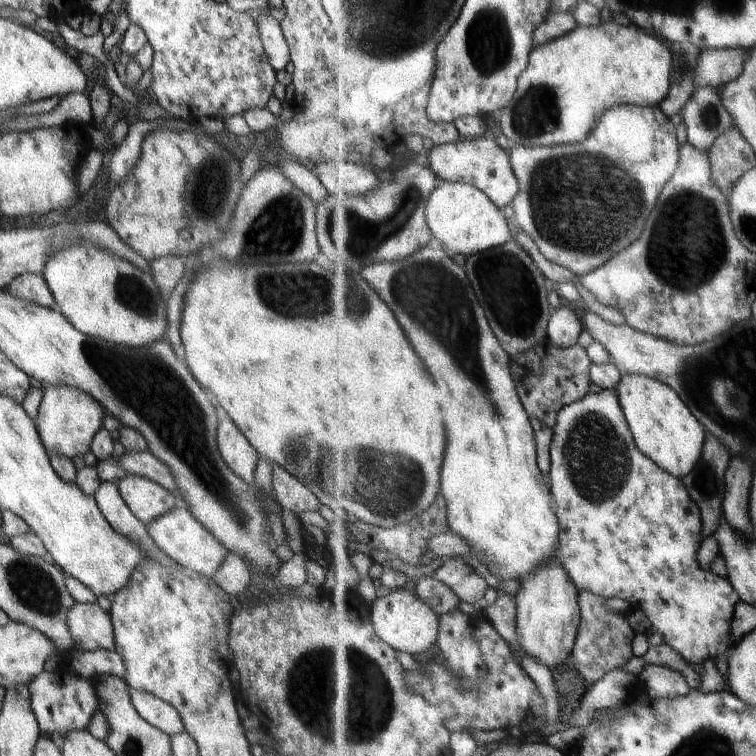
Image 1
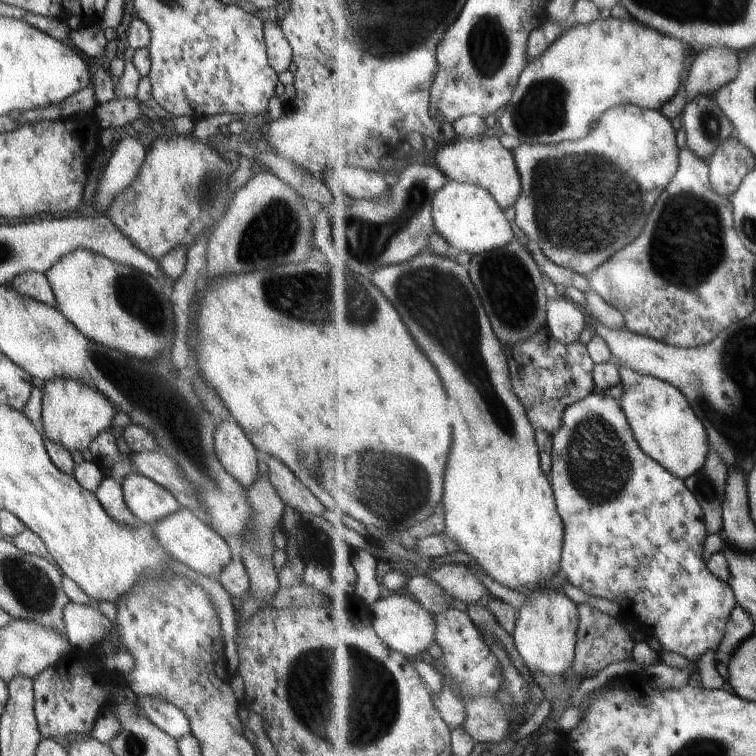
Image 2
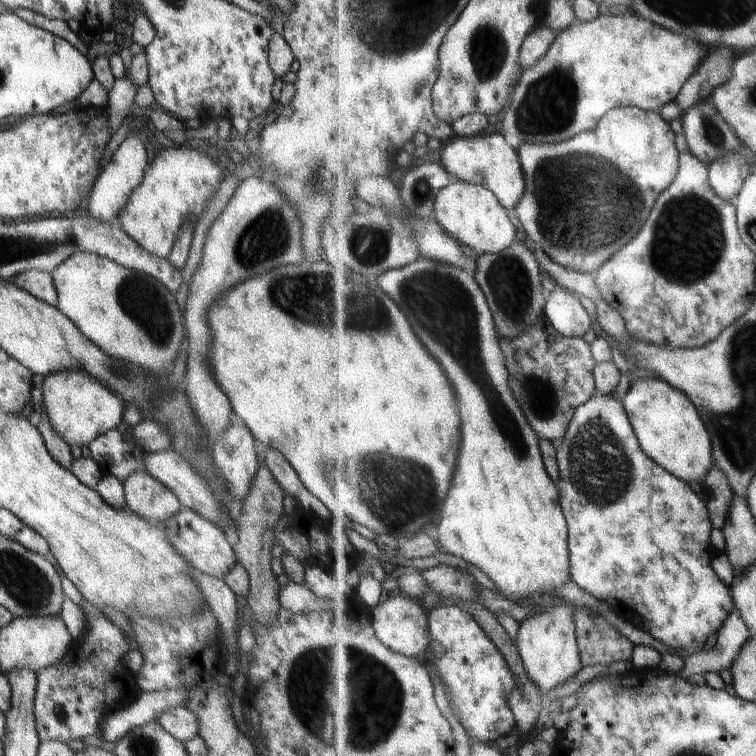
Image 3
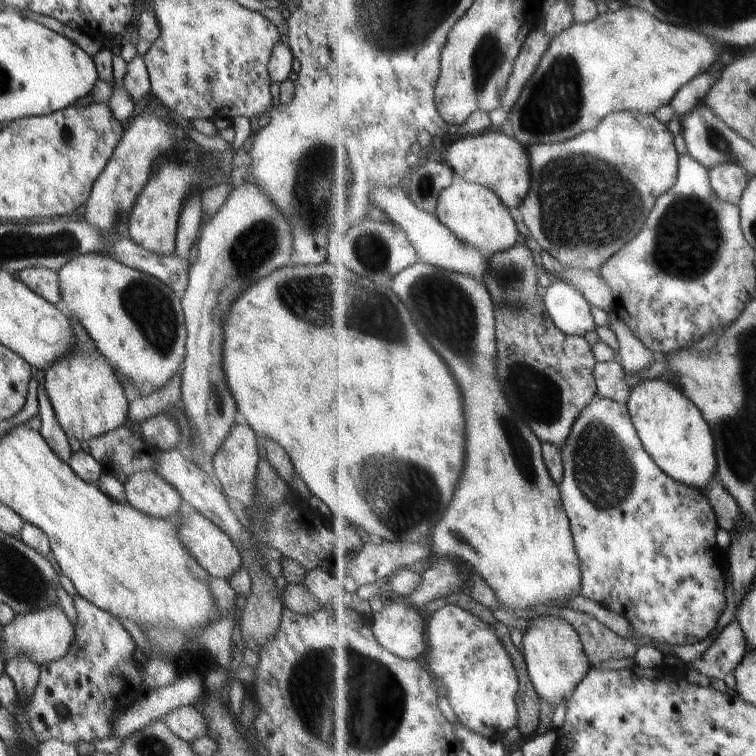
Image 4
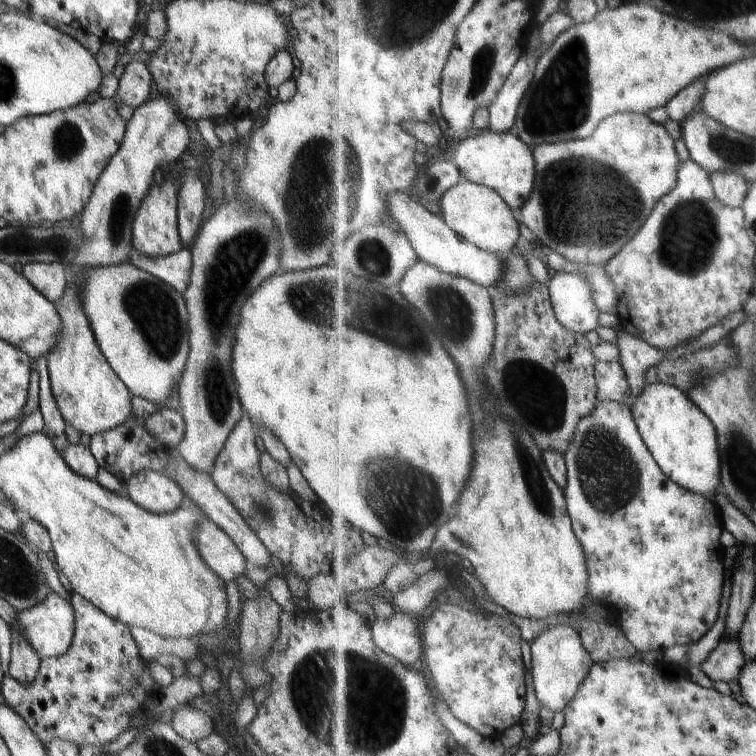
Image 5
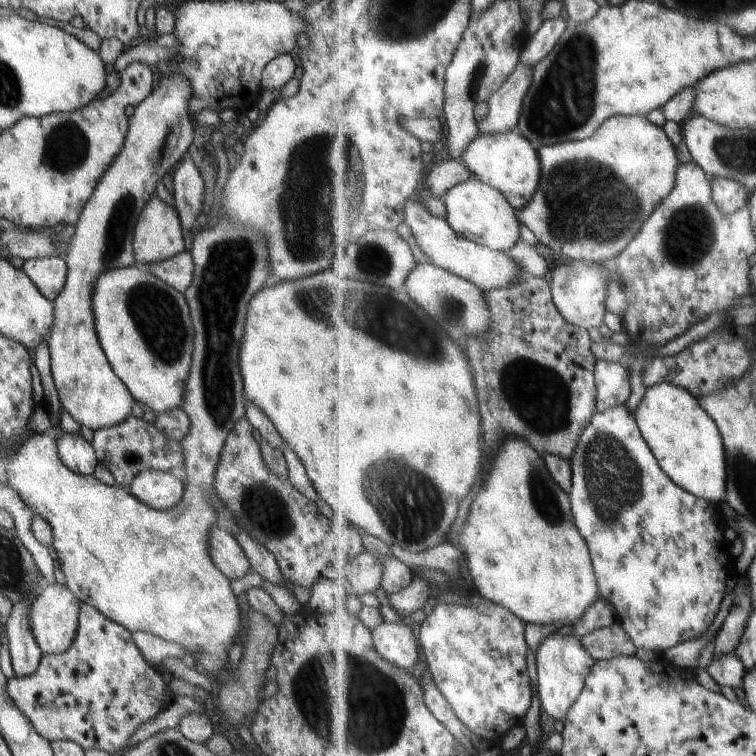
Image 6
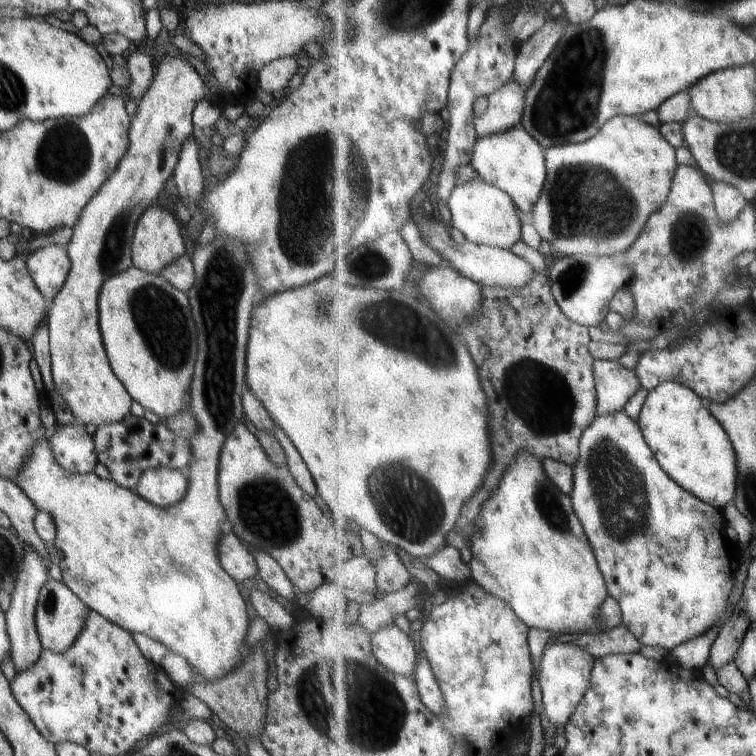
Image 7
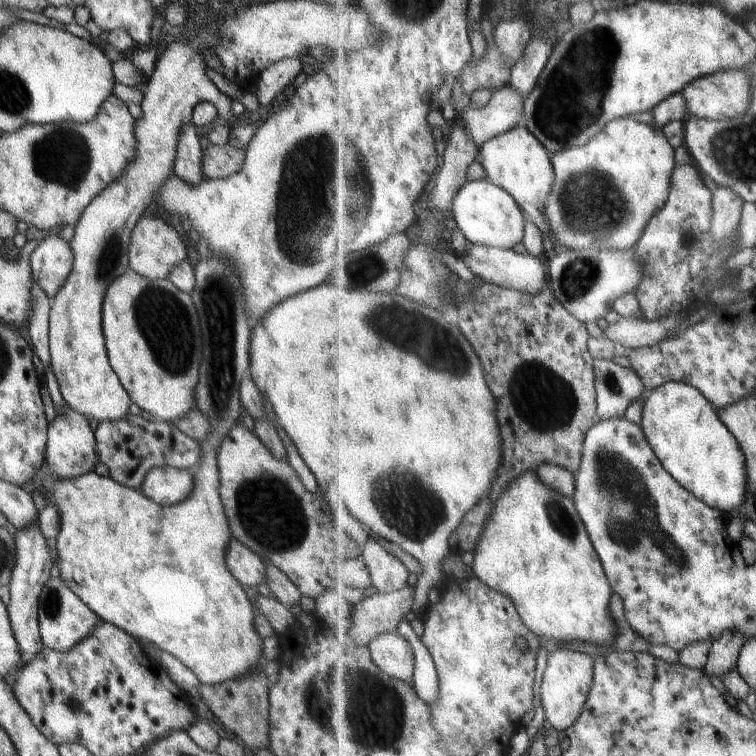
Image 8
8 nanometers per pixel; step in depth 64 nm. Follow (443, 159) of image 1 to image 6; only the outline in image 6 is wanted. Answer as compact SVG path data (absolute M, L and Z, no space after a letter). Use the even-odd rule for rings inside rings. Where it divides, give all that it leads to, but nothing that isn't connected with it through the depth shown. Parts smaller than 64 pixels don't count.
M519 130L495 135L482 133L468 147L462 161L472 169L473 176L480 182L502 190L519 214L535 199L543 179L544 165L540 160L540 151Z

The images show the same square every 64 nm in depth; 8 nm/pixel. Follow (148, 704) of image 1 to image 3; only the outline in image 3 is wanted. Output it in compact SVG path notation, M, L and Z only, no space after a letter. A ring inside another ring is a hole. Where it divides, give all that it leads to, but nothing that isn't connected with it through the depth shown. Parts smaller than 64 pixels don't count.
M184 705L168 708L162 714L154 716L154 720L180 742L192 740L198 735L198 720Z

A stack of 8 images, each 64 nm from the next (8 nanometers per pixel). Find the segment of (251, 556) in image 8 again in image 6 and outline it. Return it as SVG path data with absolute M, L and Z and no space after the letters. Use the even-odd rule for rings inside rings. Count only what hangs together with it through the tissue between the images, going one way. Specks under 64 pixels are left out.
M217 525L212 526L212 530L208 532L208 556L210 556L212 564L228 580L242 578L250 572L250 559L240 548L236 538Z

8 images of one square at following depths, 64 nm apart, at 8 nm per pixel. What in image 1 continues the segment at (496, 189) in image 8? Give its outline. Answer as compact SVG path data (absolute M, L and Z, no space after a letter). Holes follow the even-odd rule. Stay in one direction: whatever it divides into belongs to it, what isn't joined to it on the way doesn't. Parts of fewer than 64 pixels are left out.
M441 179L436 192L431 196L431 202L428 203L427 215L428 224L431 224L434 236L443 242L443 246L455 251L456 254L464 254L467 258L506 244L515 233L514 223L506 219L502 210L496 206L496 201L492 200L487 192L482 192L473 184Z

